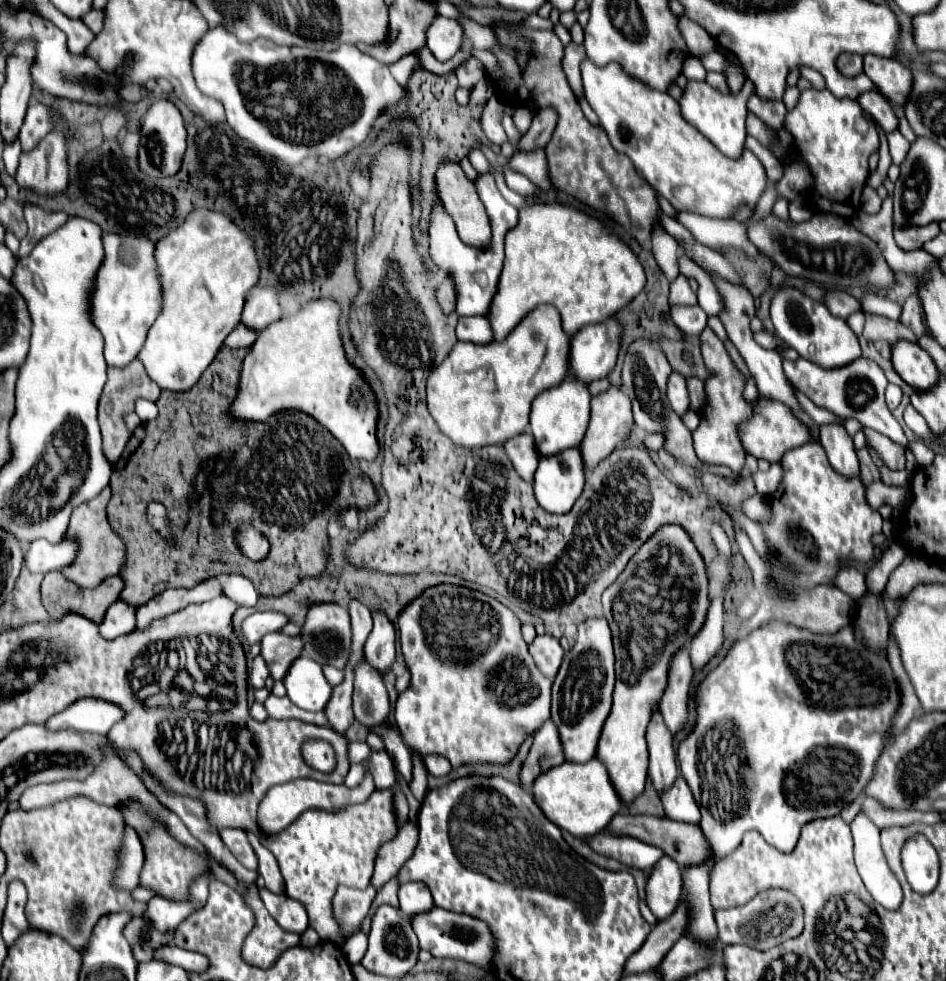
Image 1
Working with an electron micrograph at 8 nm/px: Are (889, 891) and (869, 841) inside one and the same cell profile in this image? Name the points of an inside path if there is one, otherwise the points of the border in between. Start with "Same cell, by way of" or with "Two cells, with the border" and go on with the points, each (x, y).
Same cell, by way of (875, 870)

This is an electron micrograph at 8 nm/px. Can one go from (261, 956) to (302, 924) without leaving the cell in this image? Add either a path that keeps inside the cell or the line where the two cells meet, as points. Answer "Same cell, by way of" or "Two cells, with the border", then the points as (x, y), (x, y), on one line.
Two cells, with the border (259, 888), (260, 898), (265, 904), (266, 910), (280, 925), (280, 928), (301, 935)

